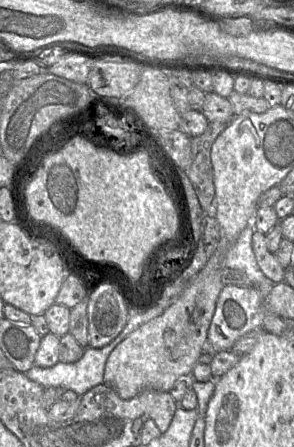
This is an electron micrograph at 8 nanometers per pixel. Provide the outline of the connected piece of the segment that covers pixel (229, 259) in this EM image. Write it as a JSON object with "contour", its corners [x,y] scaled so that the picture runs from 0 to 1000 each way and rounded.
{"contour":[[[867,479],[861,492],[816,521],[796,546],[776,557],[759,579],[759,597],[823,606],[847,622],[857,640],[898,669],[935,635],[881,600],[861,557],[857,528],[867,519]]]}

